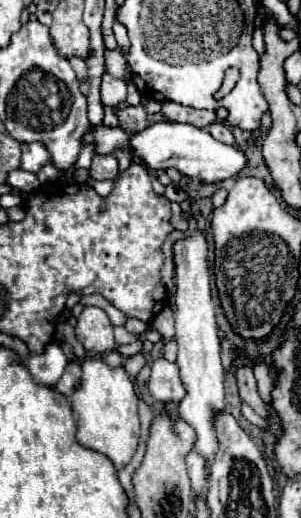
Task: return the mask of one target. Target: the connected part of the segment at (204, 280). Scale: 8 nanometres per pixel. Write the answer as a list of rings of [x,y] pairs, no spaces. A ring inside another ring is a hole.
[[[195,229],[191,235],[175,241],[173,245],[173,261],[175,261],[175,337],[179,343],[177,365],[181,371],[183,385],[187,389],[187,397],[179,403],[179,417],[187,421],[195,433],[197,453],[211,461],[217,453],[217,437],[213,429],[213,417],[217,411],[225,409],[223,397],[223,365],[221,365],[221,345],[217,337],[217,323],[215,323],[215,305],[211,299],[211,273],[207,265],[207,239],[201,229]]]

